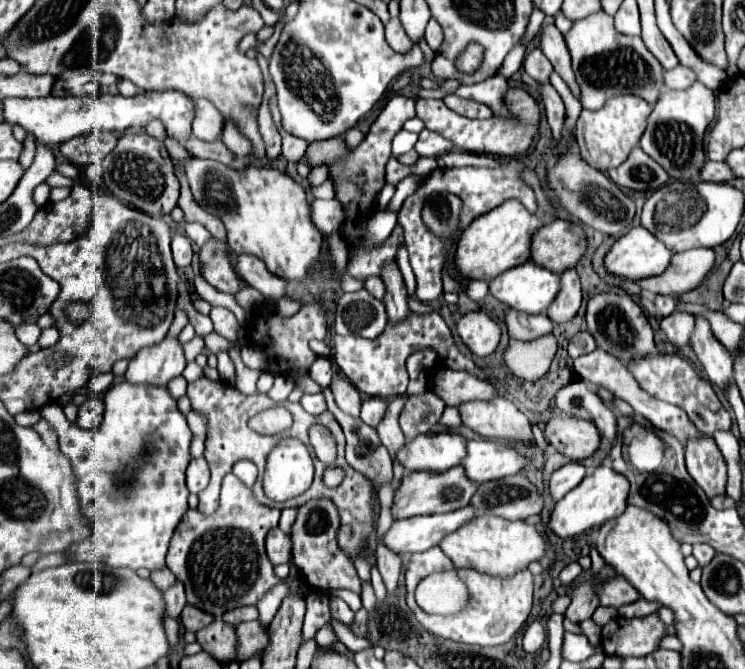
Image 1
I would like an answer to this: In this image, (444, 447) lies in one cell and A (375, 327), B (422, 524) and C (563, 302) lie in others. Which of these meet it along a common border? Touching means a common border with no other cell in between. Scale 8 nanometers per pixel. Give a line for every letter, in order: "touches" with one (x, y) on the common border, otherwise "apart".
A: apart
B: apart
C: apart

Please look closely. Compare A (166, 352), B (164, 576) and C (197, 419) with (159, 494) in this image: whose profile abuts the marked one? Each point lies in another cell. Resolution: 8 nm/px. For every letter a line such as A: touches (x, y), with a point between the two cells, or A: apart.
A: touches (145, 383)
B: touches (157, 568)
C: touches (192, 434)

